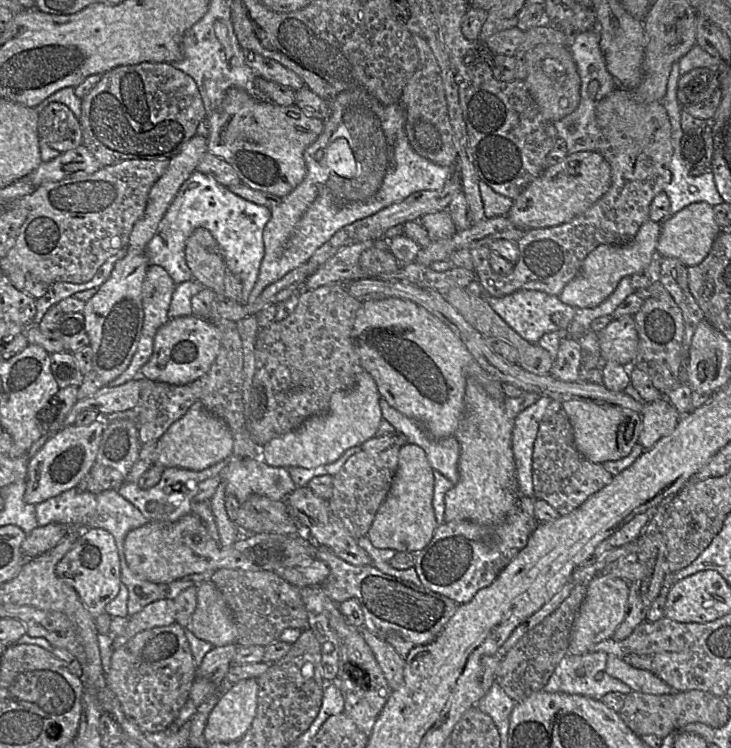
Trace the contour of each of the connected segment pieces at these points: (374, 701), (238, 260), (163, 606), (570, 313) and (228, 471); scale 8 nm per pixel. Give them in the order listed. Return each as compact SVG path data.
M337 604L337 608L331 611L329 620L330 626L336 631L340 643L338 677L343 683L343 690L353 691L380 713L393 689L387 682L372 650L365 642L360 629L347 623L339 610L339 604Z
M198 170L192 173L182 184L145 249L149 264L163 267L177 284L168 310L169 319L192 315L192 297L206 288L193 278L186 262L186 241L194 230L205 228L216 238L229 270L240 278L243 300L248 302L260 276L265 255L263 234L271 216L271 209L241 198Z
M170 599L157 600L145 606L135 615L127 617L129 621L125 633L120 637L114 637L114 650L142 631L175 623L175 604Z
M480 286L479 293L513 330L523 339L535 344L545 334L567 330L577 310L564 304L557 296L535 290L518 290L504 297L494 297L485 293Z
M232 455L220 476L226 480L226 496L234 495L241 505L252 494L282 500L296 488L287 468L270 466L260 457Z

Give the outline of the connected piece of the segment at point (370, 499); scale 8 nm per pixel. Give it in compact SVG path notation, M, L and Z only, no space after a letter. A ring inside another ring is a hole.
M400 447L382 451L359 451L347 459L333 477L333 491L328 499L331 511L342 521L349 533L360 539L368 534L375 515L385 500L397 469Z

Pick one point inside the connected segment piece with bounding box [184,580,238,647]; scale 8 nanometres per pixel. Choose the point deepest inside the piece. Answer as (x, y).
(212, 621)

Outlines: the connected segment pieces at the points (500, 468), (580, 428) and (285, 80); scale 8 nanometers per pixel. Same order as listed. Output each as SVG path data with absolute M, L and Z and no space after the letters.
M473 378L467 380L464 395L465 411L453 435L459 443L459 477L453 487L445 494L444 523L470 520L484 525L493 524L501 521L516 508L519 494L511 447L513 421L519 412L534 404L540 396L538 393L526 391L517 398L501 401L489 396Z
M591 400L562 402L573 429L574 444L578 452L593 463L604 463L626 457L638 444L643 428L642 414L617 405Z
M251 50L243 51L246 64L255 70L260 77L290 87L295 91L306 88L304 81L296 73L279 62Z

